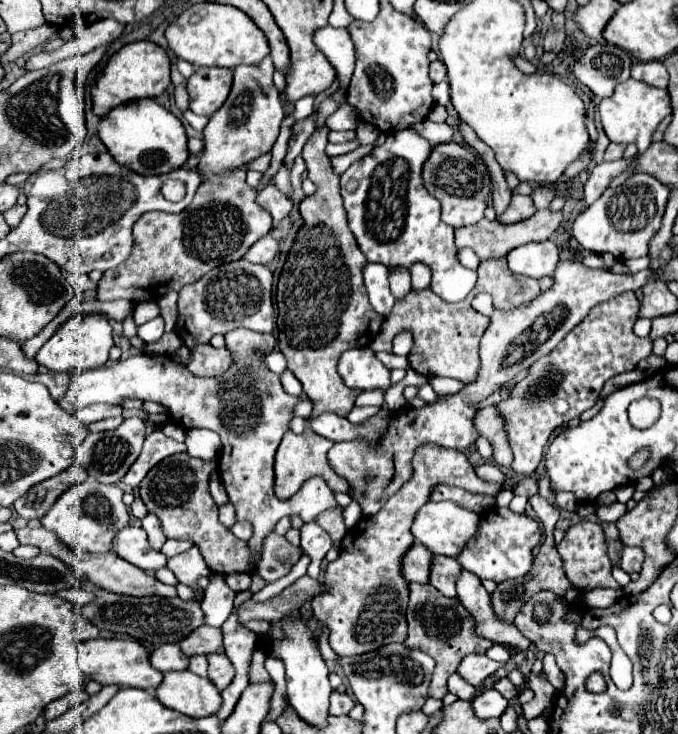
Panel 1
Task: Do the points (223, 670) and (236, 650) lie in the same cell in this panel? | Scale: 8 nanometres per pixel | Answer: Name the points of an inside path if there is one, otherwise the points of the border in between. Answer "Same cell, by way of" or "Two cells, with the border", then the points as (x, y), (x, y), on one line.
Two cells, with the border (221, 691), (225, 690), (235, 677), (234, 666), (231, 664), (229, 657), (223, 652)

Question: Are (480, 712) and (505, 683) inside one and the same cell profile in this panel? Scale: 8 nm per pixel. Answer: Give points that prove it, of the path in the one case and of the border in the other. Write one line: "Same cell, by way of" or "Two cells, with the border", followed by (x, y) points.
Two cells, with the border (494, 687), (494, 689), (498, 690), (510, 703)

